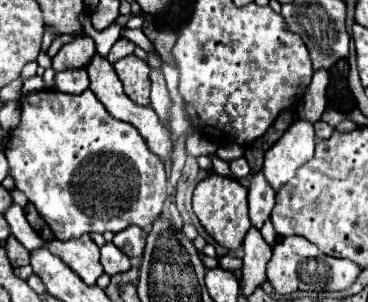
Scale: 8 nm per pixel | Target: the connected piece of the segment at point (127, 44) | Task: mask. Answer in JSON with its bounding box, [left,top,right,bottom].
[108,38,136,64]

